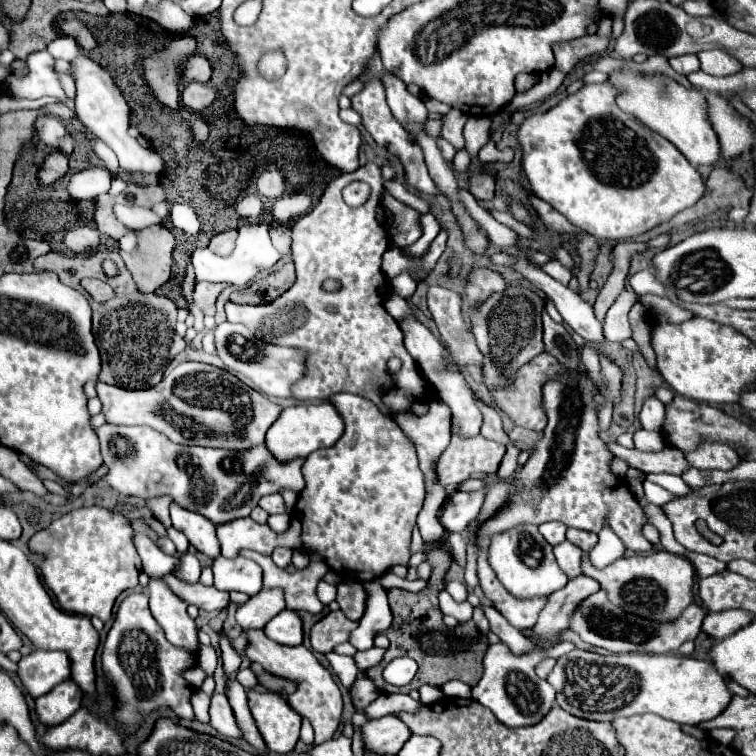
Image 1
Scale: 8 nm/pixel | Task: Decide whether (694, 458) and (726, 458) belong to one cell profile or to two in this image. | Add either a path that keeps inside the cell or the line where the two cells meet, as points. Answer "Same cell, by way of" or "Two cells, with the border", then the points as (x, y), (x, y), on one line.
Same cell, by way of (710, 461)

